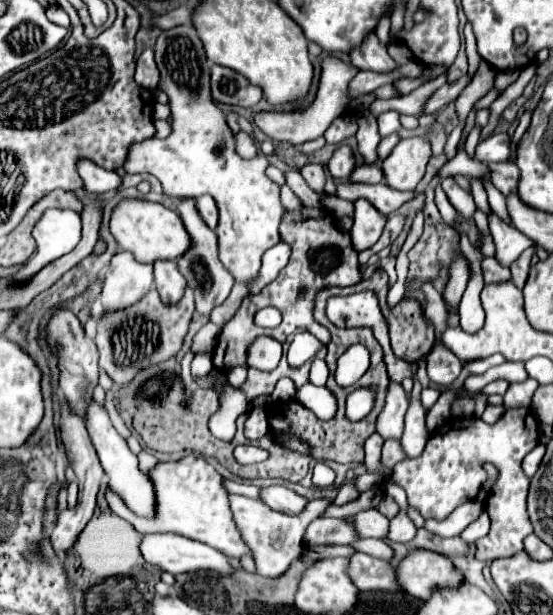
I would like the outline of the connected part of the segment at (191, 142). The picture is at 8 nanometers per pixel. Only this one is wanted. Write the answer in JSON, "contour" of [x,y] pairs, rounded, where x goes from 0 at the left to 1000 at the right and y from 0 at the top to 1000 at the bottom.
{"contour":[[[324,41],[295,50],[284,60],[280,102],[291,115],[288,145],[298,148],[309,164],[313,216],[291,229],[266,226],[241,236],[226,278],[280,285],[295,301],[295,314],[313,324],[356,324],[363,317],[382,317],[389,324],[396,340],[396,424],[425,454],[414,483],[382,509],[382,522],[403,532],[454,476],[454,457],[468,450],[472,415],[508,392],[505,366],[515,343],[505,327],[508,304],[479,285],[486,265],[476,249],[454,262],[429,252],[425,223],[407,203],[407,184],[389,174],[382,161],[378,106],[349,41]]]}

